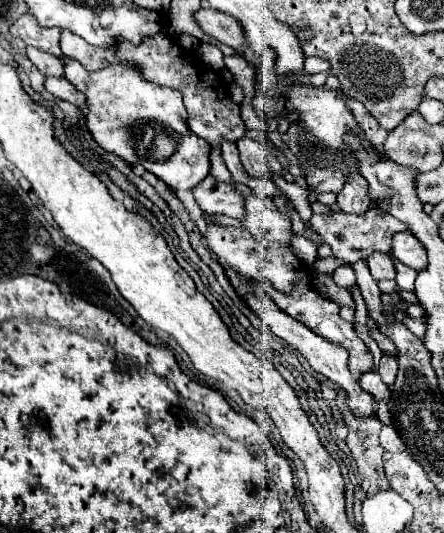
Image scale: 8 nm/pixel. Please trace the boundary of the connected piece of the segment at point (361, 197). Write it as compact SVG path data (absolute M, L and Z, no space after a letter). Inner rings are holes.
M356 174L348 178L348 184L344 184L344 190L338 192L338 206L346 214L358 214L362 216L368 210L370 196L368 196L368 182Z

